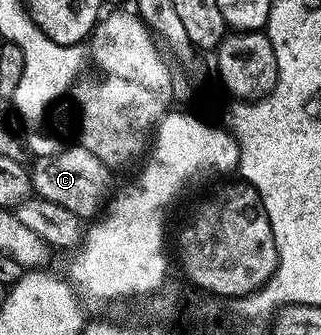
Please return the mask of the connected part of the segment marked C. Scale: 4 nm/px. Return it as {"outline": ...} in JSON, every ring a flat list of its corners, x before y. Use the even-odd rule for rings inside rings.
{"outline":[[73,144,69,150,60,148,55,154,41,154,35,160,37,162,30,166,31,193,35,197,50,200,50,204,62,204,62,208,70,208,70,212,74,212,82,220,91,219,97,213,96,198,103,199,109,193,110,168,102,160,98,160,94,152,90,152,85,146]]}

